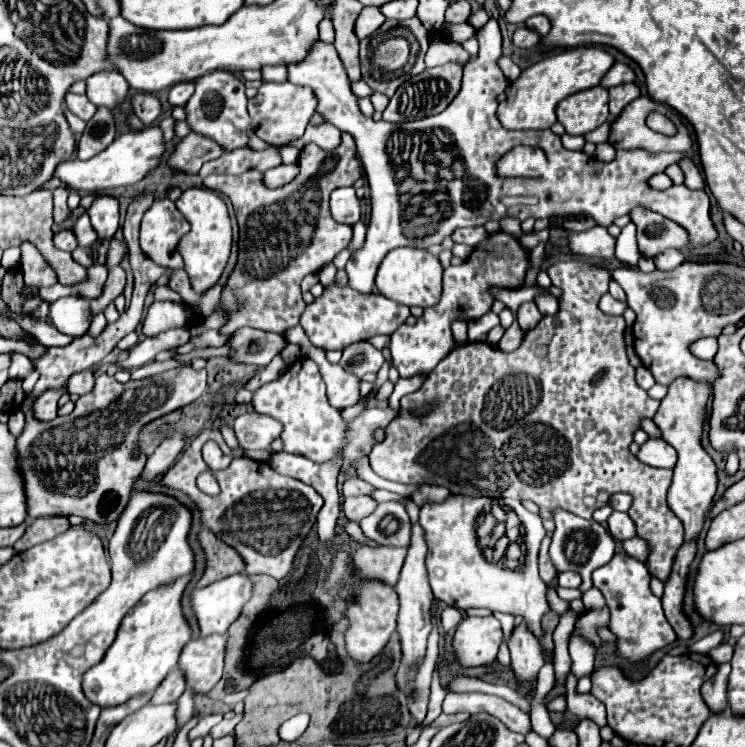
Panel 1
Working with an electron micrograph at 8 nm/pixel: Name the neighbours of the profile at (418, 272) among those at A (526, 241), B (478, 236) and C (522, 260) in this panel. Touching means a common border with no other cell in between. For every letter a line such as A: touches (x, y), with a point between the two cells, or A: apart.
A: apart
B: apart
C: touches (440, 292)

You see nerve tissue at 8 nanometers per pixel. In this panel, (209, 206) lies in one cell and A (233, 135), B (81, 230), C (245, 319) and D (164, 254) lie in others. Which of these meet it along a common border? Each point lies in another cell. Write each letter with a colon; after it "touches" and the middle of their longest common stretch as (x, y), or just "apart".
A: apart
B: apart
C: touches (210, 189)
D: touches (183, 235)

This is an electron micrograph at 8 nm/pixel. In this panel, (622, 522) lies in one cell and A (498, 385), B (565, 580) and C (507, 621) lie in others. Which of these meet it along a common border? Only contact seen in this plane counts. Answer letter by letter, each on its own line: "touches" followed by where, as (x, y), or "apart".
A: touches (633, 522)
B: apart
C: apart

